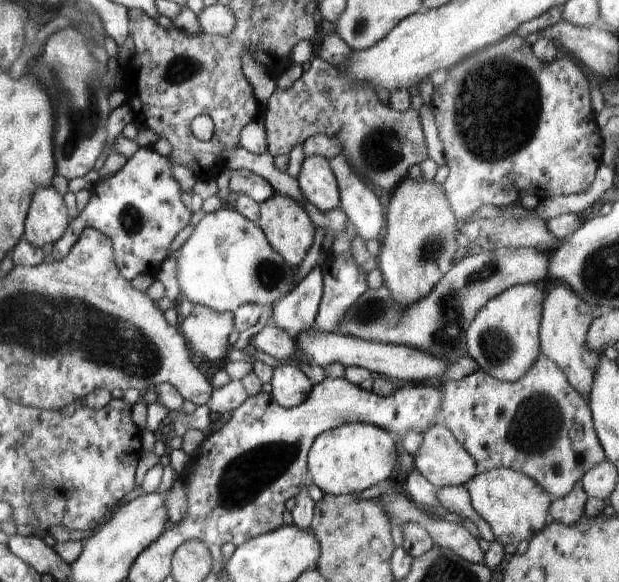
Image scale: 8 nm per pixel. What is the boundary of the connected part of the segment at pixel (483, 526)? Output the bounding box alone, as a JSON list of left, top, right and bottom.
[435,486,493,542]

